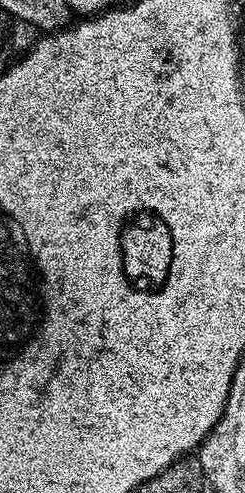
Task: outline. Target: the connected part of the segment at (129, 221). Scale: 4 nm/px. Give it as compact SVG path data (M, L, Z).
M137 205L137 209L129 209L129 213L121 217L121 225L117 225L117 261L121 261L121 281L125 281L125 289L129 289L133 297L161 297L161 293L169 289L173 261L177 261L177 237L173 237L169 221L165 221L153 205Z

